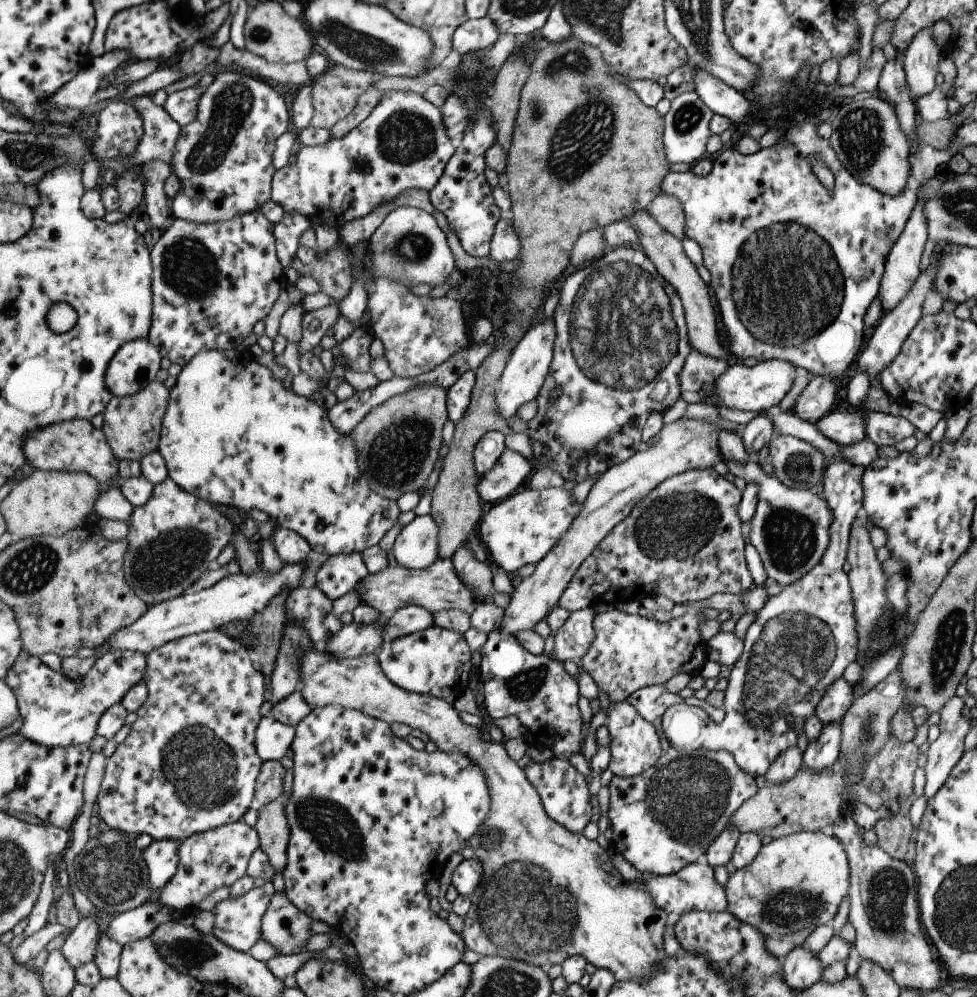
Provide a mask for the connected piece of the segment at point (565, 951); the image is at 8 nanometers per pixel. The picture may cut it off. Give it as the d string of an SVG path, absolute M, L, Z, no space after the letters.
M313 647L302 660L302 680L299 687L305 700L311 705L311 708L322 707L325 705L335 705L343 707L344 709L353 709L362 711L363 714L370 715L371 718L385 721L388 725L392 722L403 722L411 728L417 728L419 732L423 732L428 740L433 742L437 749L446 753L459 753L465 755L473 765L478 766L486 780L488 795L490 798L490 807L486 817L478 824L475 832L471 834L467 846L473 850L474 858L480 862L482 873L478 885L475 886L474 892L470 894L470 909L463 916L463 928L460 932L461 940L464 945L478 952L479 954L498 956L508 959L515 959L516 961L523 961L524 963L539 967L547 968L552 964L561 964L566 958L577 955L582 956L587 963L595 966L596 969L608 970L613 976L614 980L628 980L637 981L638 979L648 979L654 972L658 964L666 958L664 948L662 945L663 931L665 927L666 912L661 910L652 901L647 891L635 887L634 884L624 881L621 874L611 864L611 859L606 852L606 849L601 848L595 840L587 840L585 835L581 833L569 832L566 828L558 825L554 820L548 818L543 810L539 795L537 791L531 786L531 783L525 778L522 769L517 766L515 761L505 752L501 743L495 741L484 741L480 737L483 729L476 726L465 724L461 718L453 710L453 707L443 701L443 699L430 697L427 695L420 695L419 693L410 693L406 690L400 689L392 682L389 682L383 671L380 669L375 653L368 655L336 659L325 650L321 651L319 648Z

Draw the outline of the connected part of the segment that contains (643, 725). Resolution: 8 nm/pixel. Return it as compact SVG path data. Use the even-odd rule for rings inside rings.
M626 699L619 702L610 702L606 709L607 725L610 738L608 749L610 759L608 768L613 775L618 777L632 778L641 774L645 769L652 767L655 761L661 756L658 734L653 725L650 725L639 713L628 703Z

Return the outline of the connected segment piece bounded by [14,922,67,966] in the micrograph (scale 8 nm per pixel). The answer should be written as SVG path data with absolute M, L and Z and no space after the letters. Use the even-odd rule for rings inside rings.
M58 922L54 924L46 923L36 933L33 933L16 948L14 957L18 963L25 966L31 966L33 960L37 958L37 954L41 954L41 950L45 950L45 946L55 940L57 936L67 932L66 928Z

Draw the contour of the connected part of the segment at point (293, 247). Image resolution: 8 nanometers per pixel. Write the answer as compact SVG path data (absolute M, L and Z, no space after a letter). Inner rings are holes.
M287 213L283 222L276 225L274 232L277 241L278 257L285 268L293 264L298 256L300 238L307 229L314 227L314 222L299 213Z

